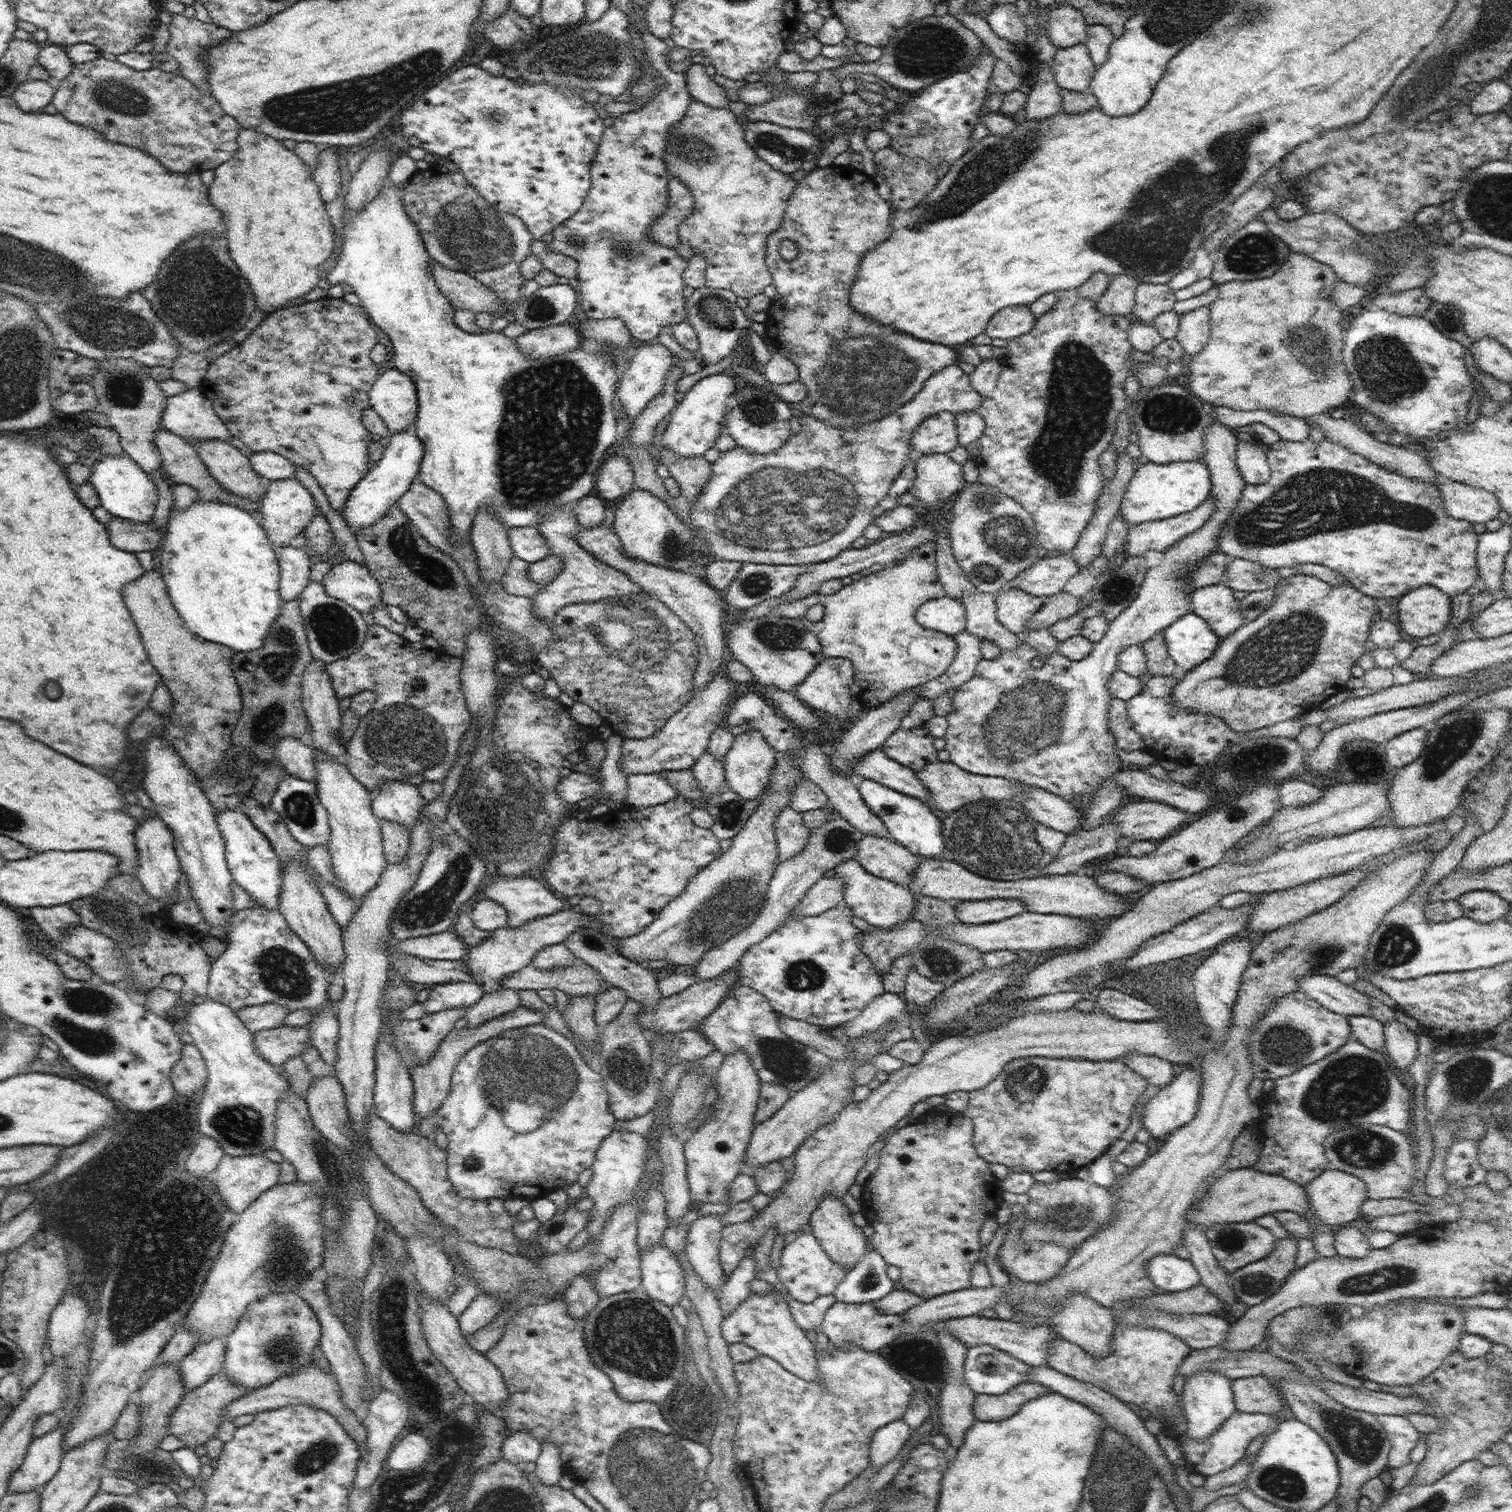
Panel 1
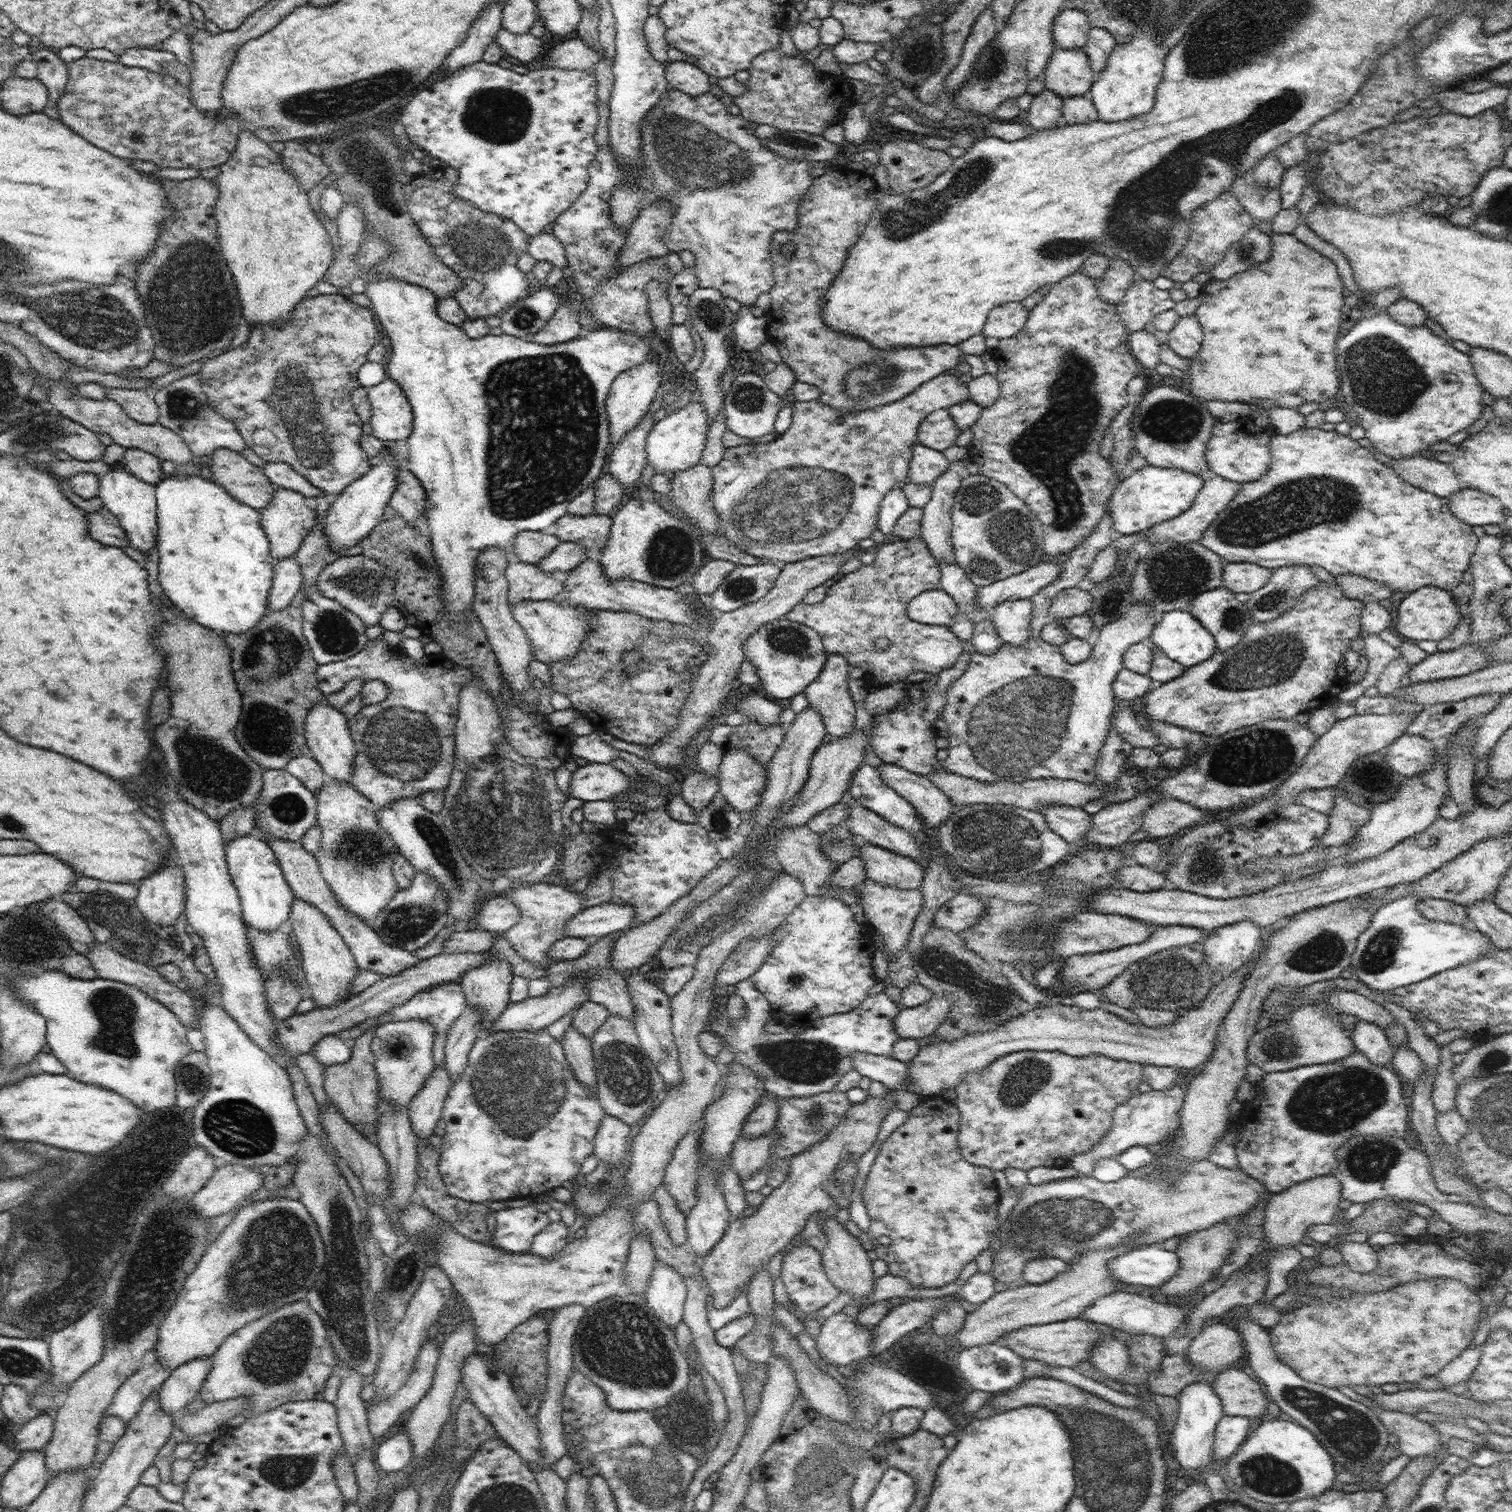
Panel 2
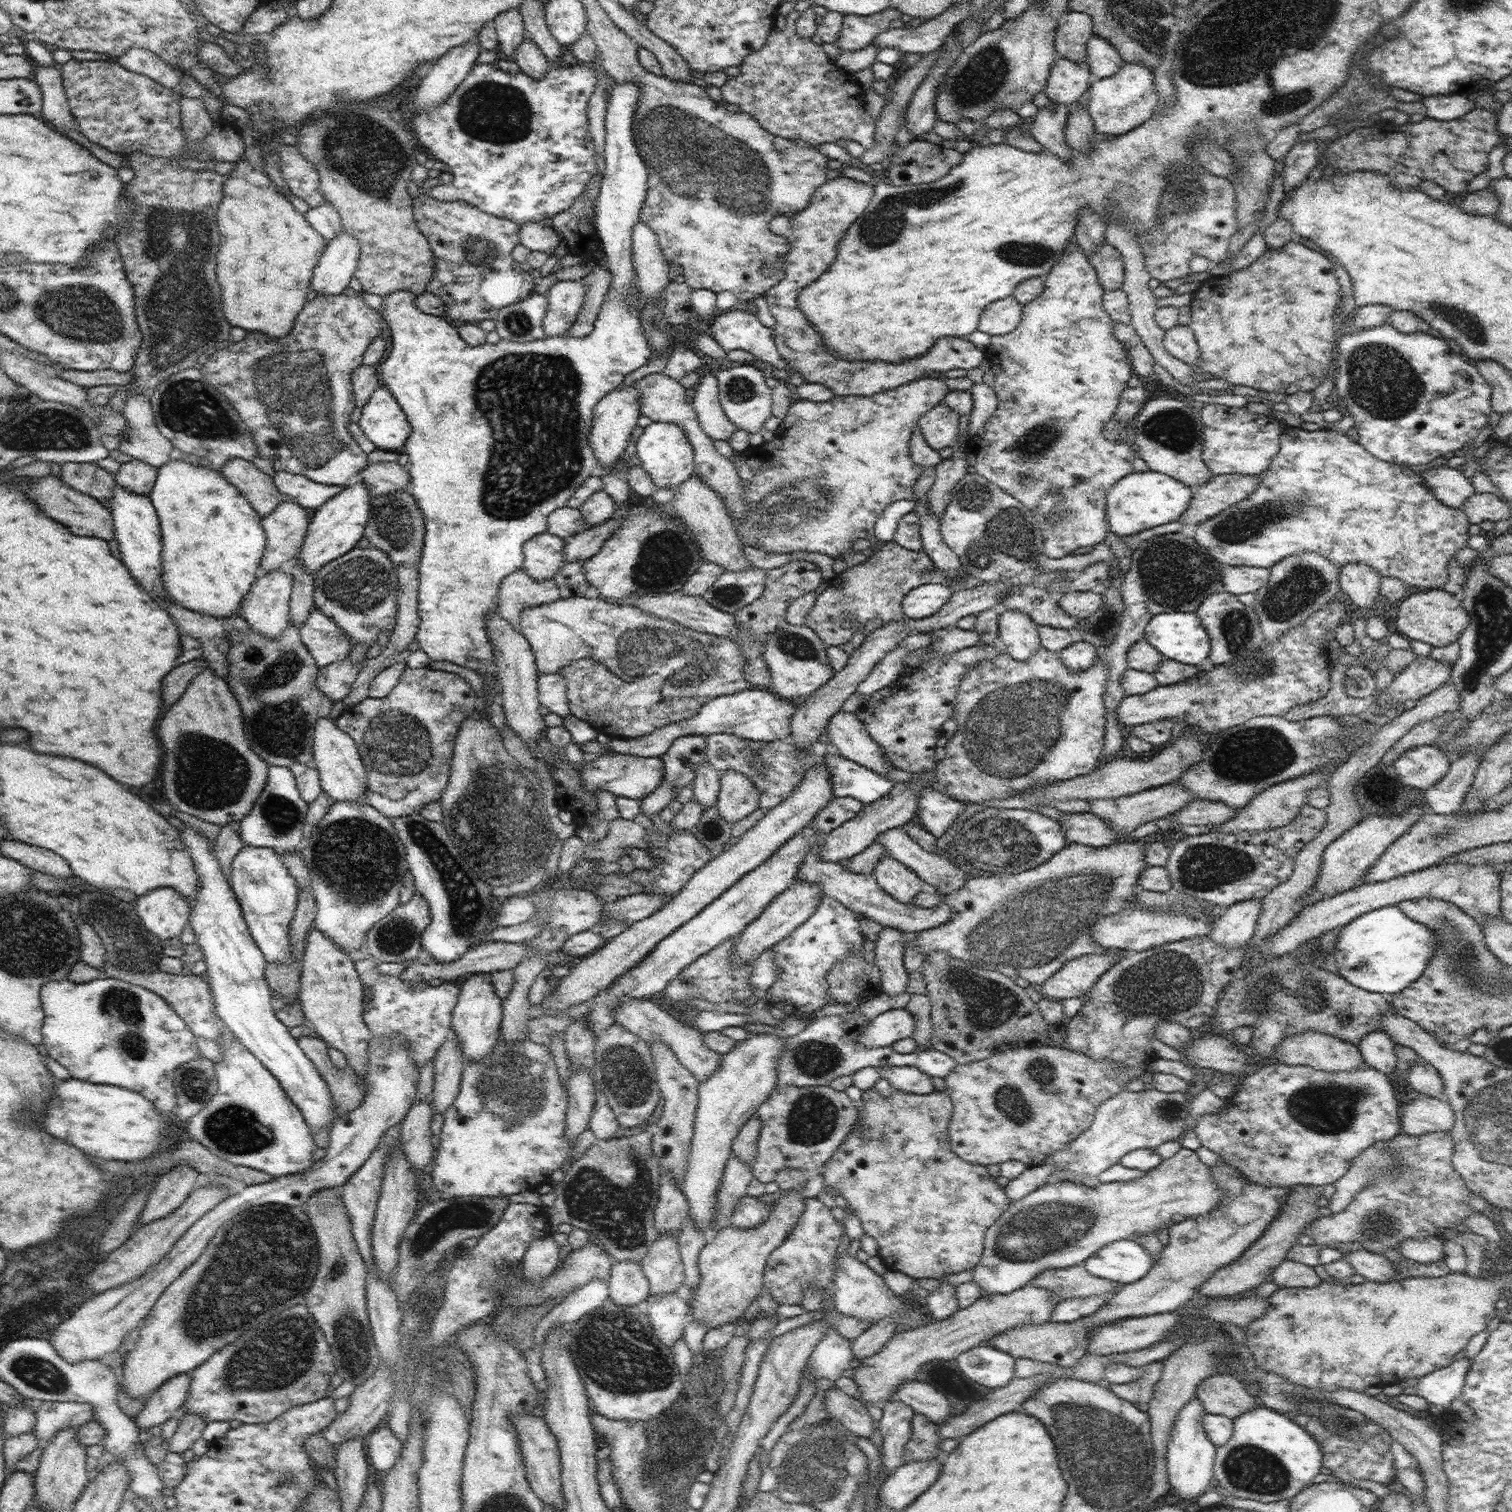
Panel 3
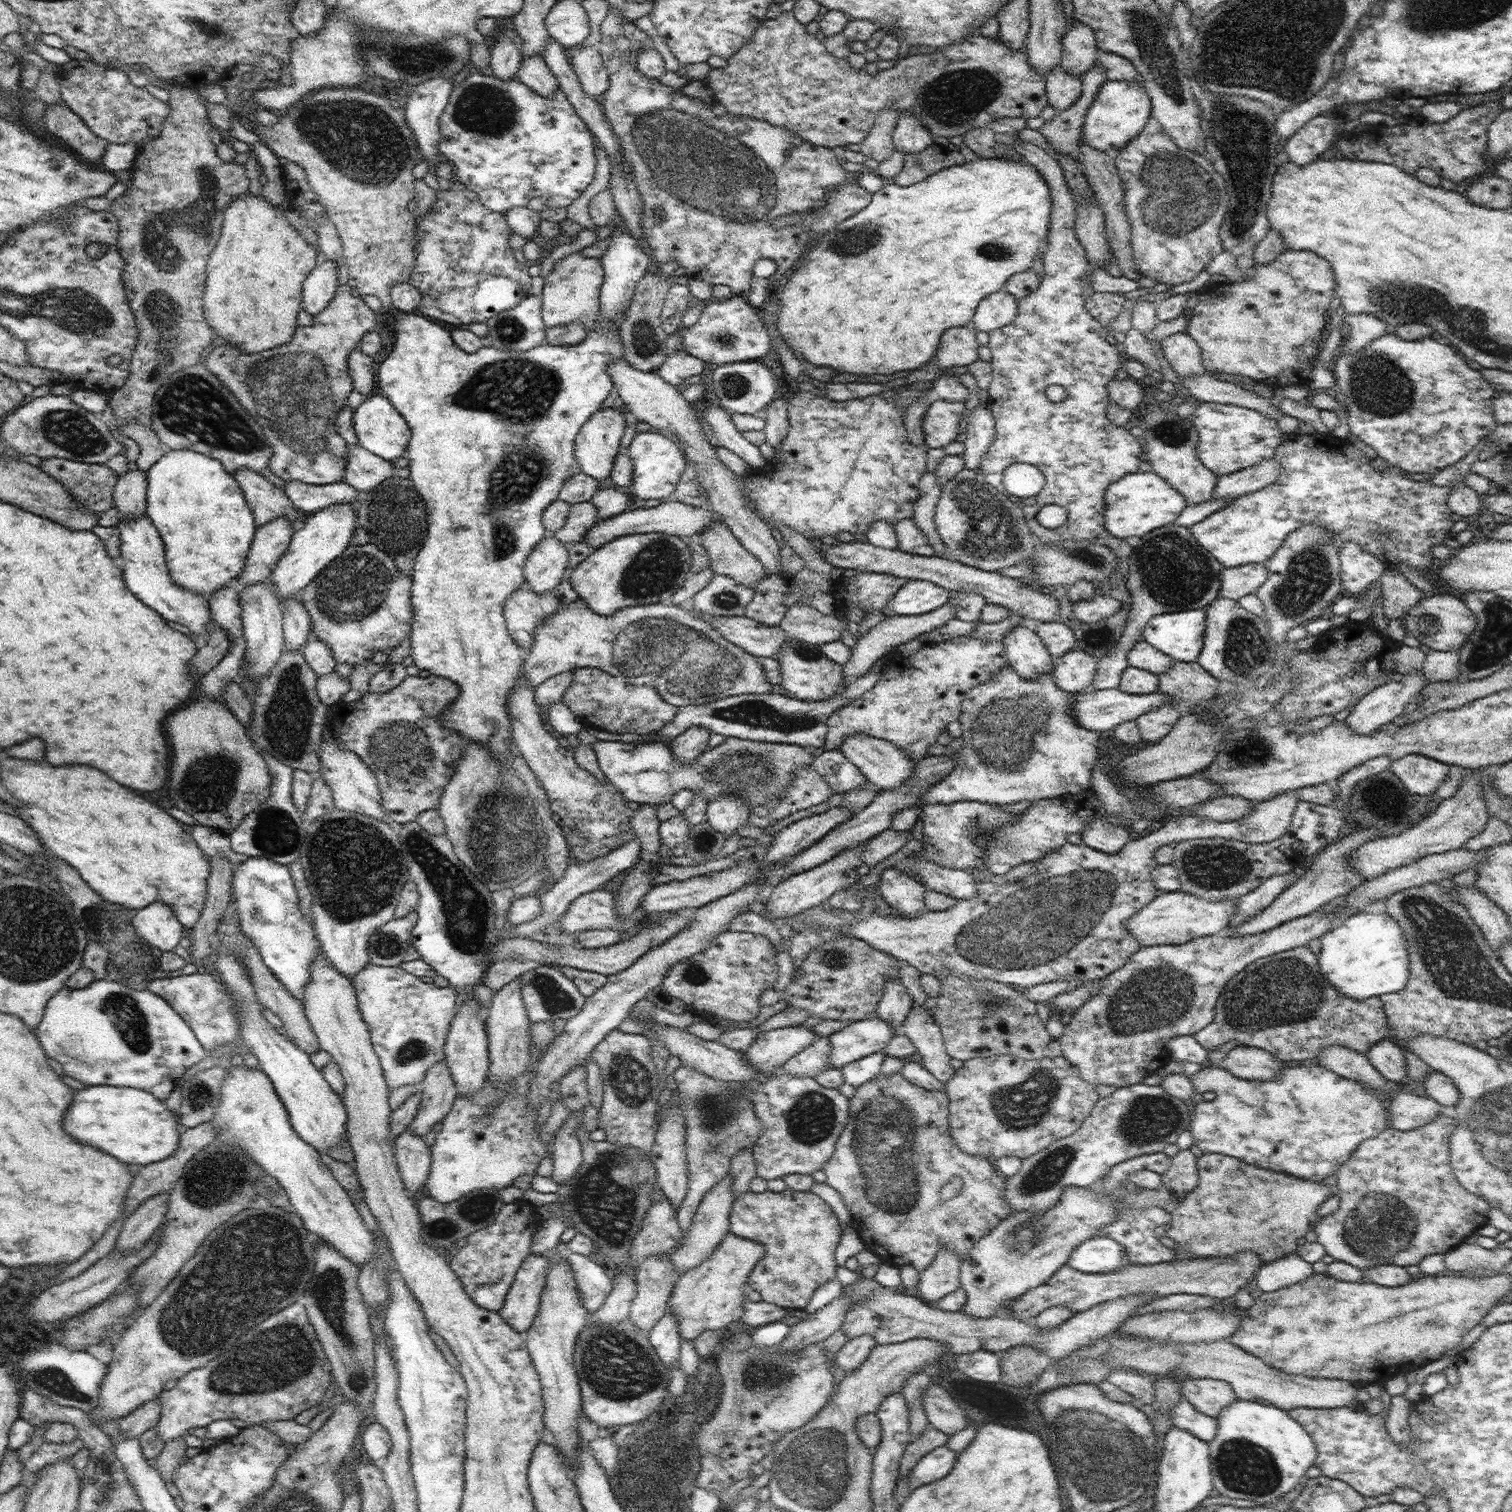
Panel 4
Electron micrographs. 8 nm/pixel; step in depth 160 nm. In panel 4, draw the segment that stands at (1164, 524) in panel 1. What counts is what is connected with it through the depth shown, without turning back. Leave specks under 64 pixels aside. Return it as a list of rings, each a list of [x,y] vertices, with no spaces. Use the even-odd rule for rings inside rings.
[[[1272,458],[1258,465],[1219,476],[1213,499],[1232,497],[1232,500],[1235,500],[1237,497],[1261,490],[1276,482],[1280,469],[1280,463],[1276,458]]]

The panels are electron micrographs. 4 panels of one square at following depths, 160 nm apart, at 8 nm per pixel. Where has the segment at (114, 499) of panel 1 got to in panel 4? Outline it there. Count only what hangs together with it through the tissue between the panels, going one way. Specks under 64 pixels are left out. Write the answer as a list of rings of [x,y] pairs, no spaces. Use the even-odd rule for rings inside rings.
[[[144,512],[137,519],[120,521],[116,524],[119,530],[120,555],[124,559],[124,580],[126,586],[140,598],[146,606],[152,606],[166,620],[178,622],[194,632],[195,636],[208,632],[213,625],[207,597],[190,592],[178,586],[172,579],[166,566],[164,541],[152,519]]]

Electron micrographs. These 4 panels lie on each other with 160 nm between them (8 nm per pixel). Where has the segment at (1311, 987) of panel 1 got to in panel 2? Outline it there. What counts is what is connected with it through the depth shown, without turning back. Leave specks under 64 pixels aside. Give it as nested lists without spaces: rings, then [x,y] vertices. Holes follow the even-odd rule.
[[[1335,985],[1330,991],[1327,1002],[1338,1012],[1346,1012],[1351,1014],[1351,1016],[1356,1016],[1358,1020],[1373,1022],[1383,1029],[1390,1023],[1396,1022],[1395,1016],[1391,1011],[1362,994],[1341,989]]]

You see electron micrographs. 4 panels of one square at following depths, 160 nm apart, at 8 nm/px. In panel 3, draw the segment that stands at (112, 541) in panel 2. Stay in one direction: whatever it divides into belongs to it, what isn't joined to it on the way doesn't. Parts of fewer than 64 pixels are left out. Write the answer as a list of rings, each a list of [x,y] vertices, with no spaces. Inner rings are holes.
[[[49,475],[38,479],[27,479],[24,492],[34,502],[38,502],[40,508],[50,518],[54,518],[64,526],[68,526],[74,534],[78,534],[78,536],[96,536],[106,541],[115,538],[111,511],[104,507],[98,499],[68,487],[60,478]]]

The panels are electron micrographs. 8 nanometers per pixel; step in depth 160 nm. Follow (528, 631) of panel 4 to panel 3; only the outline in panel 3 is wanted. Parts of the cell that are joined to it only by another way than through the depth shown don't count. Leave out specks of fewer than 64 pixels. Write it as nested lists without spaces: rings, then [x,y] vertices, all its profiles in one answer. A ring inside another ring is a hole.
[[[524,569],[503,578],[499,586],[497,608],[500,614],[522,633],[521,614],[524,609],[547,605],[561,598],[555,579],[534,580]]]

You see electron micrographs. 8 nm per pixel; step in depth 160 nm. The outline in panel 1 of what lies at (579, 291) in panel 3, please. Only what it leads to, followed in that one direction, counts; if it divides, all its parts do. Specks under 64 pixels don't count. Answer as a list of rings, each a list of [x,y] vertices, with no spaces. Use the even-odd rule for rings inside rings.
[[[575,320],[554,327],[528,329],[515,339],[524,356],[544,358],[576,350],[584,340]]]

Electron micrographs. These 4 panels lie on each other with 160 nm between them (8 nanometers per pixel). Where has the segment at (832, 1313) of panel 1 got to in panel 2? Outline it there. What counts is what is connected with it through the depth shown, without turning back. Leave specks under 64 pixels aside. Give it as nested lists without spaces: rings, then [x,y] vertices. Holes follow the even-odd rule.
[[[840,1311],[822,1322],[816,1337],[817,1351],[828,1364],[846,1371],[850,1362],[860,1358],[872,1358],[873,1327],[862,1328]]]

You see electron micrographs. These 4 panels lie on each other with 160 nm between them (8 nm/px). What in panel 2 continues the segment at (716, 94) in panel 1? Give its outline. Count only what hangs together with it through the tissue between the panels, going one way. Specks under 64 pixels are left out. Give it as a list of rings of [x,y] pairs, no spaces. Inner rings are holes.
[[[676,54],[672,55],[672,63],[667,65],[665,76],[670,88],[681,90],[692,96],[709,92],[714,81],[694,62]]]

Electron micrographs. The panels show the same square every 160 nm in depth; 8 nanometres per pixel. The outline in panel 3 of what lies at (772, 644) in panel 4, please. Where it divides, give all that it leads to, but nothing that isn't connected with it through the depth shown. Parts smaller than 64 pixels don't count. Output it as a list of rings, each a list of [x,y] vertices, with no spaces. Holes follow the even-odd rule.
[[[682,591],[668,594],[640,595],[639,597],[628,598],[626,603],[633,604],[636,608],[653,614],[656,618],[669,618],[674,622],[679,622],[692,630],[710,633],[721,637],[726,637],[734,642],[739,642],[739,624],[735,615],[728,614],[712,606],[703,596],[687,595]]]

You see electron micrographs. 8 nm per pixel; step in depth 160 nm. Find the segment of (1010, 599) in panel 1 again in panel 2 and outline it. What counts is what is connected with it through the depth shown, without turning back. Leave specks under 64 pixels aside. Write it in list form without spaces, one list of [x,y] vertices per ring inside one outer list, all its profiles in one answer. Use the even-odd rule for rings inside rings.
[[[1030,599],[1002,601],[991,610],[991,617],[1005,643],[1020,646],[1032,638],[1033,602]]]

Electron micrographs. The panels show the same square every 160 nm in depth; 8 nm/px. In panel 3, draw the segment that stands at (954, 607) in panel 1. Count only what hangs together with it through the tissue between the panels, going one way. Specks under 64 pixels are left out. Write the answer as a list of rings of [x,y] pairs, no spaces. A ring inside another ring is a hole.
[[[926,583],[909,590],[902,600],[903,613],[907,618],[924,619],[940,611],[954,591],[948,584]]]

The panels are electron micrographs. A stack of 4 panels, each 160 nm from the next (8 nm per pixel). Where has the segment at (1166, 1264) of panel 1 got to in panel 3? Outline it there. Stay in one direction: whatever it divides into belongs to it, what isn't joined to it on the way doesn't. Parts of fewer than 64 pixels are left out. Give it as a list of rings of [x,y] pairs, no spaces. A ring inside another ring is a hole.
[[[1119,1240],[1090,1255],[1083,1265],[1094,1276],[1128,1284],[1144,1278],[1158,1257],[1138,1241]]]

